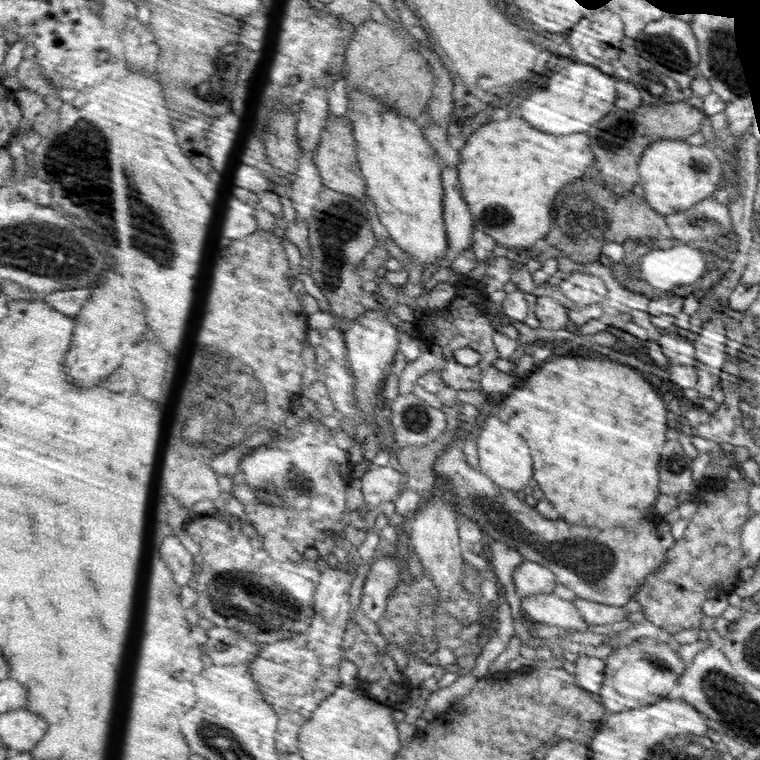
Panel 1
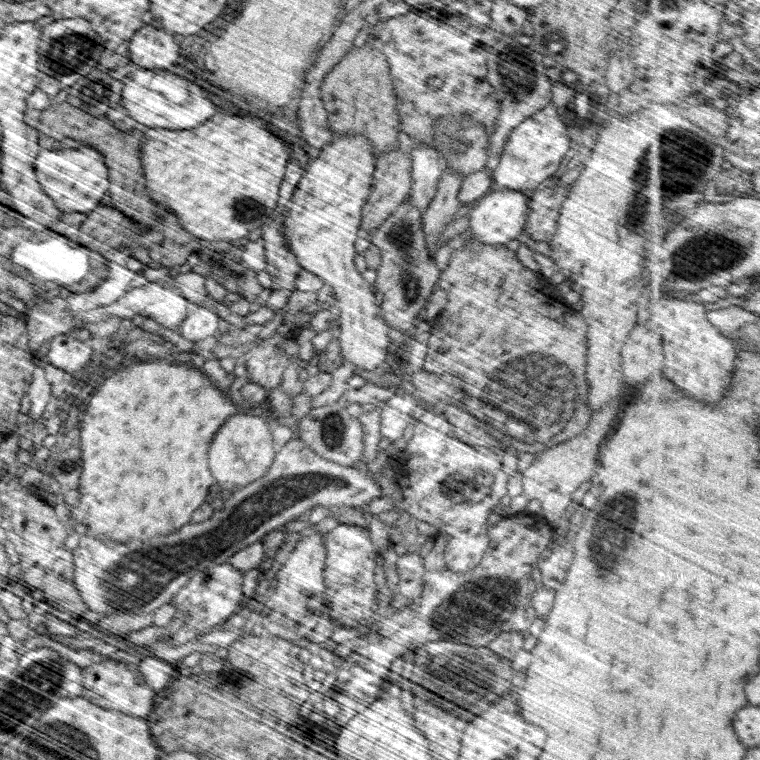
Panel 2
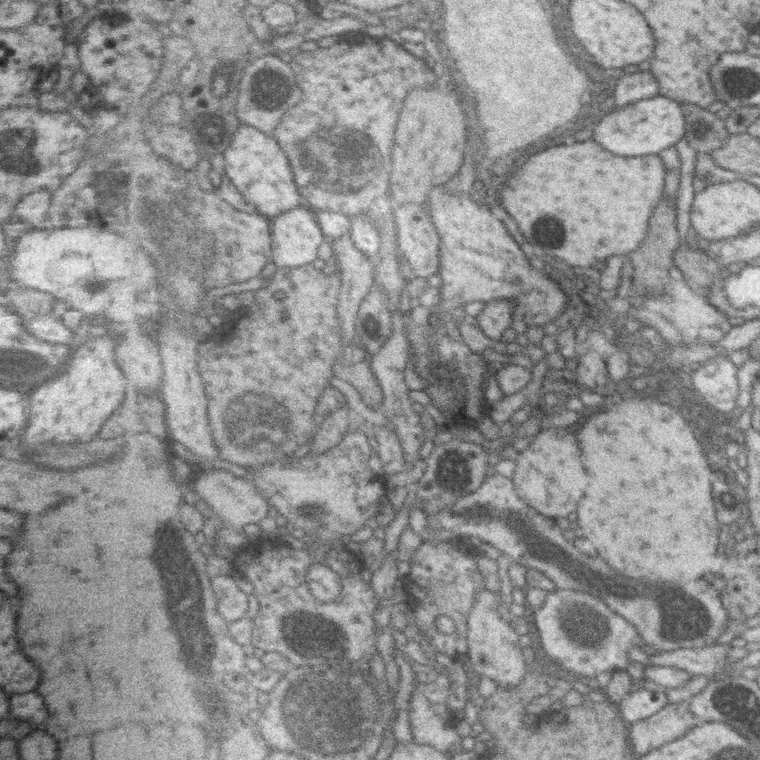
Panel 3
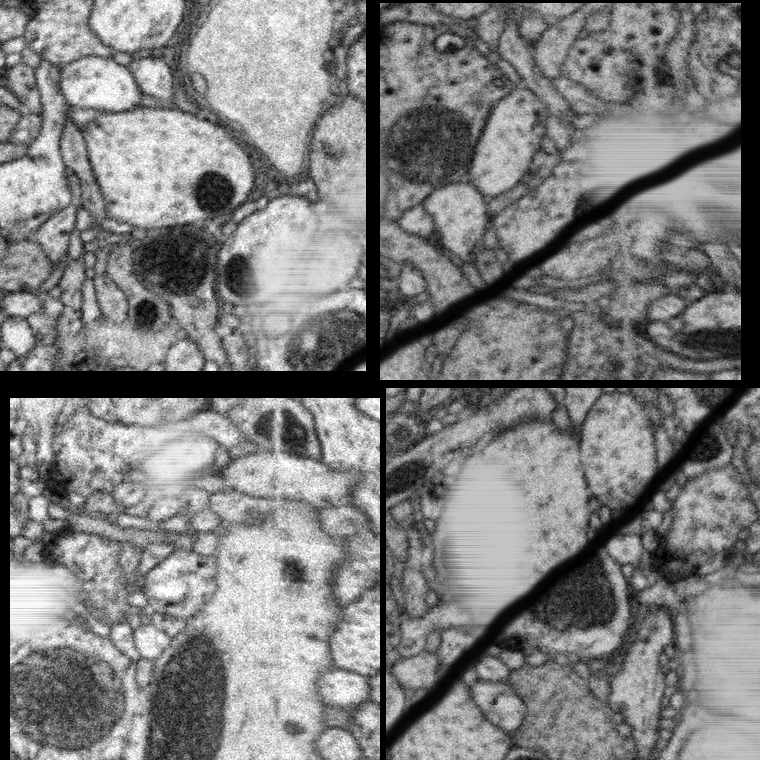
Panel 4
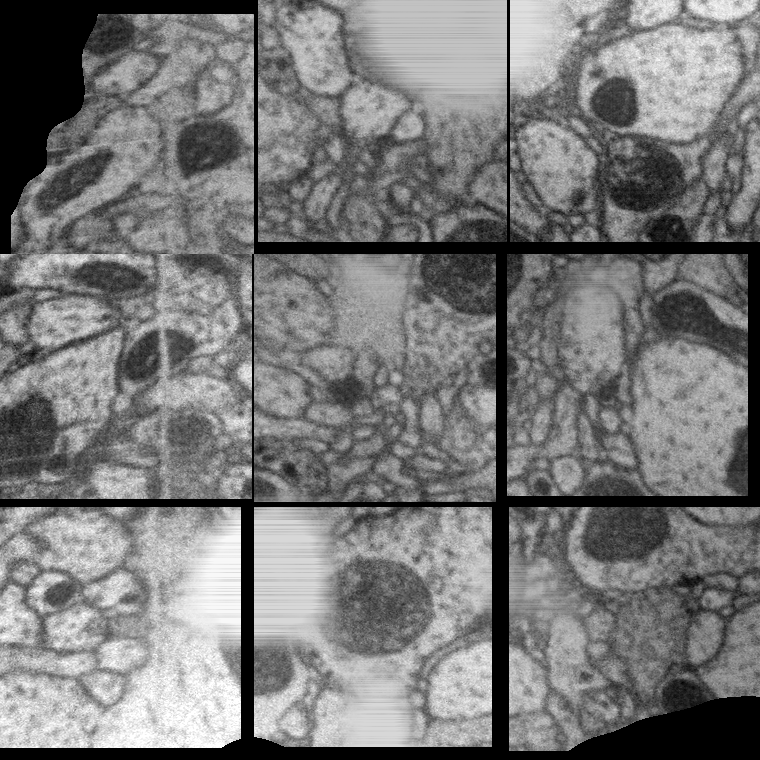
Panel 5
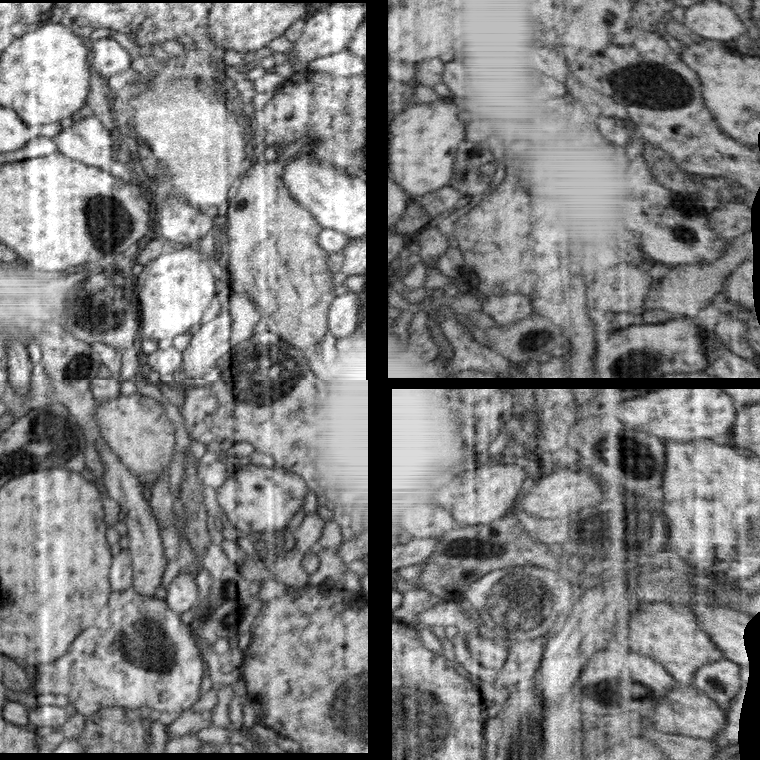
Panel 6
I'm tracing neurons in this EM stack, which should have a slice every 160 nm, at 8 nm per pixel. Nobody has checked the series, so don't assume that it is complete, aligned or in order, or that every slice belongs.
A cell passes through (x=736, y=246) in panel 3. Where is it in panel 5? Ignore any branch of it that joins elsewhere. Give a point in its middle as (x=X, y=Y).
(x=755, y=176)

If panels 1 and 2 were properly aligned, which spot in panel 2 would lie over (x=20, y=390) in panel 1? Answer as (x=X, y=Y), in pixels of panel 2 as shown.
(x=756, y=386)

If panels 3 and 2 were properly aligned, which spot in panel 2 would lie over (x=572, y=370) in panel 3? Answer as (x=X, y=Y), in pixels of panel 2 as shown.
(x=214, y=340)

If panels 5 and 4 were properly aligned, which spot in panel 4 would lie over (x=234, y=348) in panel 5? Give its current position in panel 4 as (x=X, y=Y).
(x=206, y=432)

